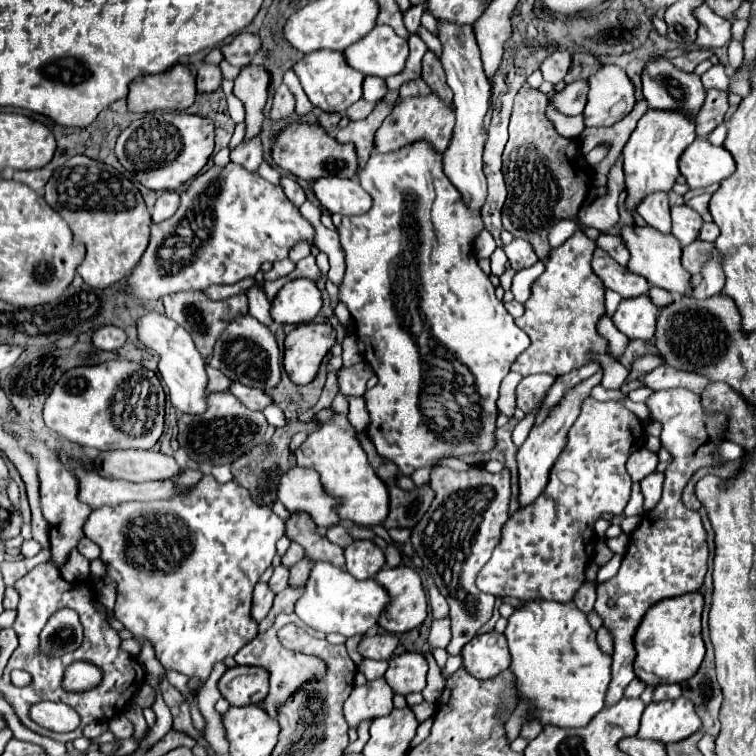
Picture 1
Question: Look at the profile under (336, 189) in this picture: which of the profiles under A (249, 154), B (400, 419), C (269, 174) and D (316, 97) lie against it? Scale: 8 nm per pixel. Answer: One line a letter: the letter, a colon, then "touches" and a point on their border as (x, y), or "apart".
A: apart
B: touches (369, 196)
C: apart
D: apart

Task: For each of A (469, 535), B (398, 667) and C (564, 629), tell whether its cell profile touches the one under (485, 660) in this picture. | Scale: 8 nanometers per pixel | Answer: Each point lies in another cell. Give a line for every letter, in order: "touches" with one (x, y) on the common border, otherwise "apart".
A: touches (469, 641)
B: apart
C: touches (508, 649)

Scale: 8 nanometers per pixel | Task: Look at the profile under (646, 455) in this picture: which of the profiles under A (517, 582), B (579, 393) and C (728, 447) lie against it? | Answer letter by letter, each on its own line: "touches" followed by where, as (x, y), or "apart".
A: touches (626, 462)
B: apart
C: apart

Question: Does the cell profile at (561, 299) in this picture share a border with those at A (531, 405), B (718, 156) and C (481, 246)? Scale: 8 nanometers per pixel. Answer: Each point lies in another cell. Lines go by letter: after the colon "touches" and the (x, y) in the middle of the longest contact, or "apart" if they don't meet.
A: touches (541, 372)
B: apart
C: apart

